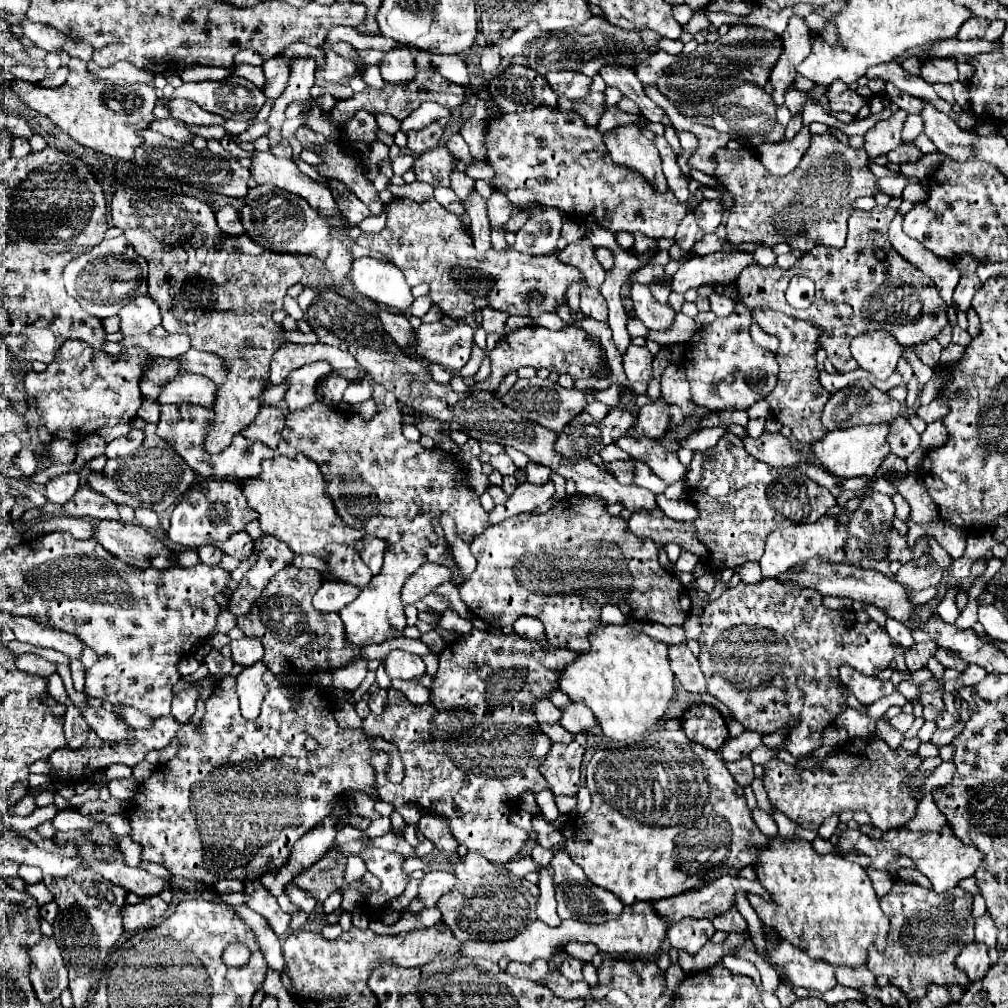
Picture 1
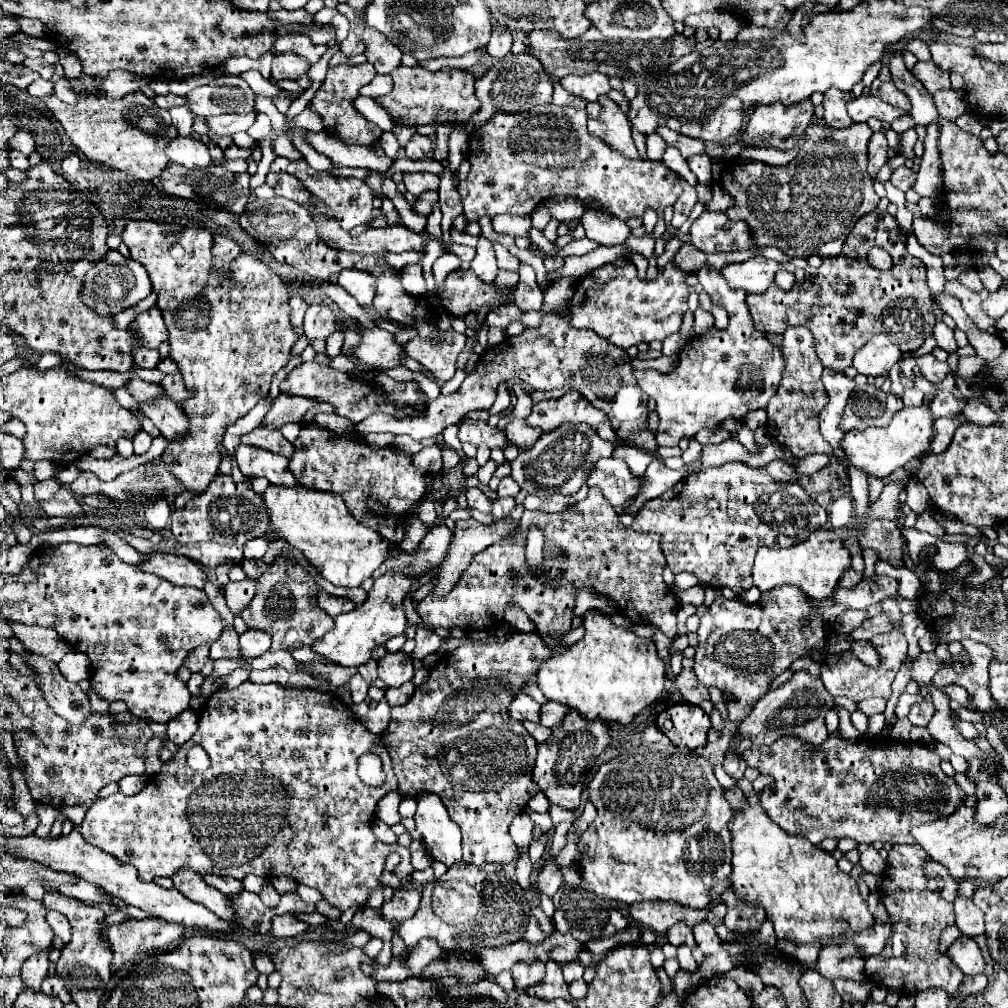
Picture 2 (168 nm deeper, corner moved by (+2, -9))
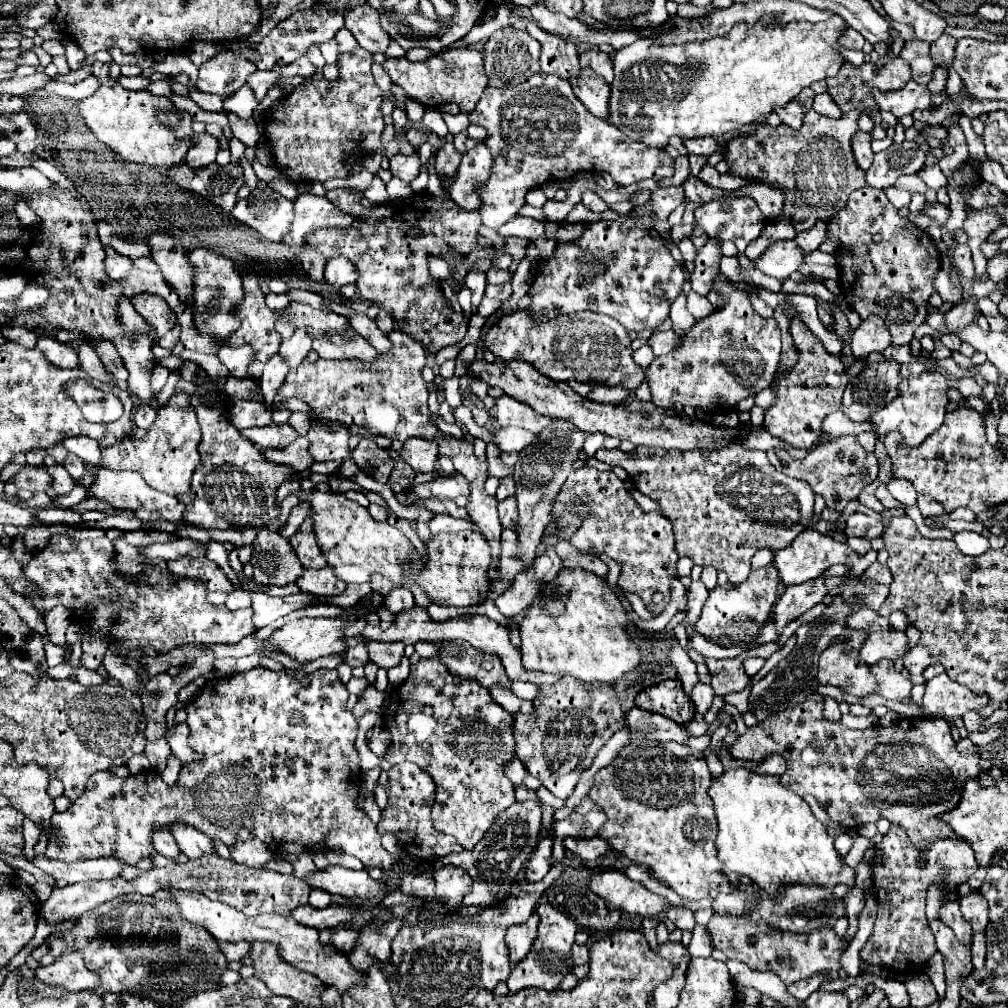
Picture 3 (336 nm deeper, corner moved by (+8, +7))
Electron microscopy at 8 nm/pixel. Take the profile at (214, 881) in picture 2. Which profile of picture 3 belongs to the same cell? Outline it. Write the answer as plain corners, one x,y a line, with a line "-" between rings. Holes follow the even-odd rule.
174,822
170,824
170,834
174,836
178,848
188,856
188,858
200,858
204,854
214,852
210,838
206,838
202,832
198,832
196,828
190,828
190,824
182,824
182,822

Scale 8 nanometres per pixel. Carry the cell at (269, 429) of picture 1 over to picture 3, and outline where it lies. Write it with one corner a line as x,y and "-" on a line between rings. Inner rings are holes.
268,424
264,428
246,428
242,436
258,448
284,448
298,438
298,432
290,424

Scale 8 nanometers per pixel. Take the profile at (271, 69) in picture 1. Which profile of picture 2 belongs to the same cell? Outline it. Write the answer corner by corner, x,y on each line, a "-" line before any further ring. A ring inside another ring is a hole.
280,54
272,60
272,82
296,80
308,72
308,64
296,54

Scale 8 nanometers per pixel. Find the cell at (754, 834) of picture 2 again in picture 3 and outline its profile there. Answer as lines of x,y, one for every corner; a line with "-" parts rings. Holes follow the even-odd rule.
746,768
724,770
712,780
710,798
714,802
718,820
718,860
732,886
739,886
739,879
748,876
776,900
780,884
816,884
824,888
834,888
836,884
854,884
854,868
844,864
842,856
834,848
834,840
826,834
824,824
814,818
810,806
798,794
780,784
780,776
756,774

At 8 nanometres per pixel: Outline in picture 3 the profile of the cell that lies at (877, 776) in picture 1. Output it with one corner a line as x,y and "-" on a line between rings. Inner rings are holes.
814,692
806,696
806,700
798,706
786,708
782,712
772,712
770,718
748,728
736,740
730,754
744,760
760,760
774,754
784,756
788,762
788,770
782,776
782,784
798,796
811,794
830,812
830,818
834,822
842,822
848,828
876,822
878,818
888,818
892,824
902,826
908,832
912,844
924,848
924,852
930,840
954,838
954,832
950,832
950,828
946,828
946,824
938,820
938,814
950,812
950,808
958,804
966,778
974,778
980,774
982,756
960,754
956,750
956,742
946,720
902,718
888,728
872,726
868,730
850,730
842,722
828,722
822,718
822,700
824,698

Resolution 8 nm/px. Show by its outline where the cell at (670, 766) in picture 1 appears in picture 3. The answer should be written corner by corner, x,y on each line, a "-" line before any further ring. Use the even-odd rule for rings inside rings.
660,742
654,746
626,746
626,754
616,756
612,764
598,770
594,778
590,798
600,804
604,814
609,816
596,836
605,840
612,839
612,850
622,852
626,858
638,864
652,866
652,874
658,880
666,882
678,896
686,900
716,898
722,892
738,890
738,886
732,886
728,882
716,858
716,814
708,796
710,784
710,770
706,766
704,754
698,750
692,750
678,742

